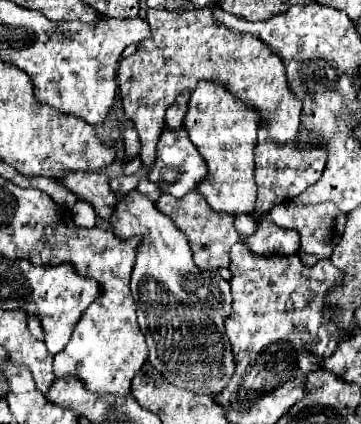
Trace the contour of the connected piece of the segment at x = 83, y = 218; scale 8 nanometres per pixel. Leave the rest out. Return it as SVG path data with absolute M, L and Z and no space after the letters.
M78 199L76 205L72 207L72 217L78 227L94 227L96 225L96 213L88 201Z

